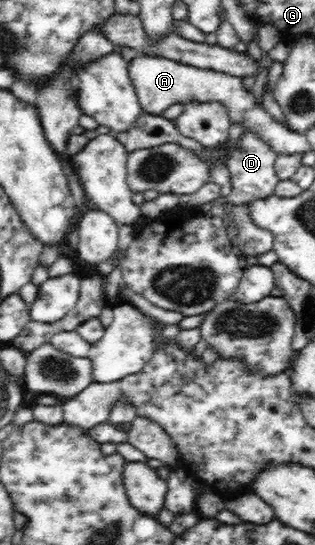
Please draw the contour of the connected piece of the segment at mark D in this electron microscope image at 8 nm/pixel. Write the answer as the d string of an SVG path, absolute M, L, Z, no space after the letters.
M247 128L235 141L229 159L226 160L232 182L231 193L227 196L228 203L245 204L253 199L261 199L262 196L273 195L280 181L275 168L277 156L276 152L269 147L267 140L260 138L259 132Z

